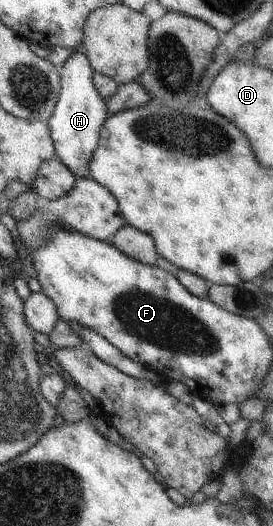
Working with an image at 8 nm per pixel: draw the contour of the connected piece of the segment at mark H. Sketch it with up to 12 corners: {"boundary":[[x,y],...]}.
{"boundary":[[80,51],[61,70],[49,119],[56,157],[90,178],[108,118]]}

